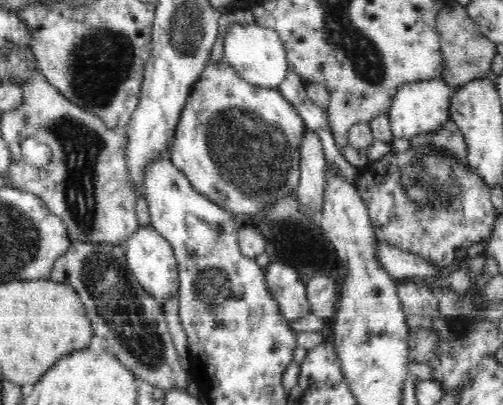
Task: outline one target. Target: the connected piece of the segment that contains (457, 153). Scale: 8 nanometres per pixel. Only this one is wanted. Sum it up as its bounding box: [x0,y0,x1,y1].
[411,119,468,161]

